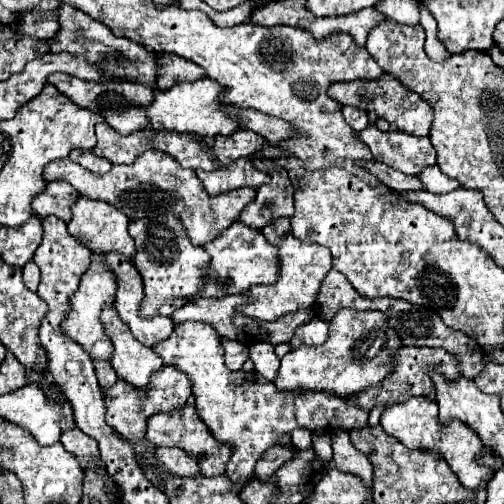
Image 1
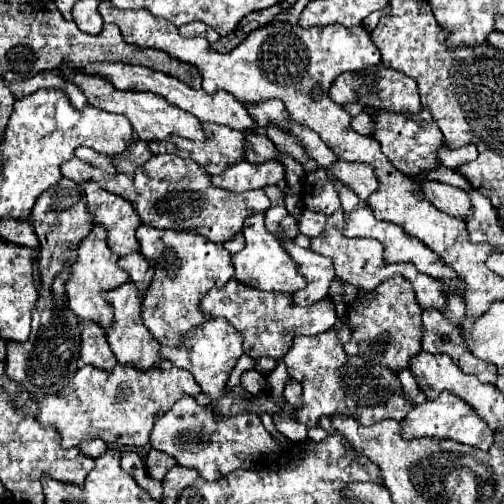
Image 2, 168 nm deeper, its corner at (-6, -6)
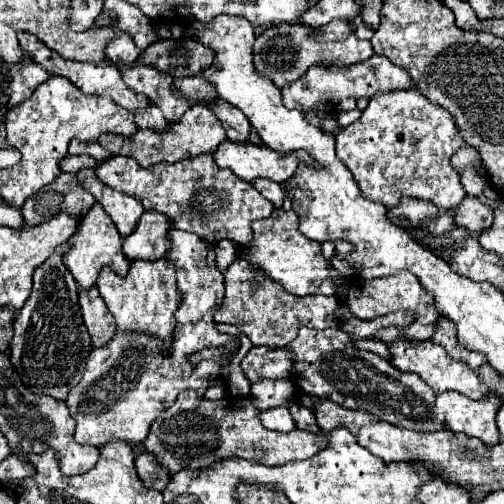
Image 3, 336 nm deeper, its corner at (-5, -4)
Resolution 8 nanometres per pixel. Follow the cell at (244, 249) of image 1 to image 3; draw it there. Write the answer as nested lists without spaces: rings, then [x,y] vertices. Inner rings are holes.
[[[275,210],[269,218],[265,220],[255,220],[253,222],[253,240],[243,248],[243,258],[261,268],[265,274],[269,274],[273,280],[283,284],[283,288],[295,296],[309,296],[309,294],[325,294],[333,296],[337,294],[339,286],[339,276],[331,270],[329,260],[321,252],[321,244],[305,238],[299,232],[299,218],[293,210]]]

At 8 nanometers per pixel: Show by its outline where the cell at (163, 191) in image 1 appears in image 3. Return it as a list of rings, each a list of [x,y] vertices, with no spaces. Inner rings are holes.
[[[211,154],[149,168],[141,168],[127,156],[111,156],[105,164],[97,166],[95,172],[99,180],[123,194],[137,198],[147,210],[157,210],[169,216],[173,228],[193,232],[211,244],[217,244],[225,238],[237,244],[249,244],[253,238],[251,222],[269,218],[275,208],[249,182],[237,178],[229,170],[221,170]]]

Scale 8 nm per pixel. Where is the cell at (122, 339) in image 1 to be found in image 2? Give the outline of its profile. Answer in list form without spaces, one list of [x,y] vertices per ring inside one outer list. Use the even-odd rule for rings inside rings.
[[[126,282],[110,292],[104,292],[104,298],[108,302],[112,302],[114,306],[114,324],[108,332],[108,344],[118,360],[118,364],[122,366],[134,366],[136,370],[152,370],[152,368],[172,368],[172,364],[164,358],[160,358],[160,342],[154,342],[152,334],[146,330],[146,326],[142,324],[140,312],[142,312],[142,300],[136,294],[136,288],[132,282]]]

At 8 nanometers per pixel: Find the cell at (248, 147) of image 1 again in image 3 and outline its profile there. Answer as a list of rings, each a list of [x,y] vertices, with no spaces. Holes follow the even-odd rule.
[[[195,104],[193,108],[189,108],[181,122],[177,124],[169,124],[169,128],[161,134],[161,132],[153,132],[153,130],[139,130],[133,136],[109,136],[109,134],[101,134],[97,138],[97,142],[107,148],[111,154],[121,154],[121,156],[133,156],[139,166],[147,168],[159,162],[167,162],[167,164],[175,164],[179,160],[187,160],[187,158],[195,158],[199,154],[211,154],[215,152],[215,148],[225,140],[225,130],[221,128],[221,122],[217,120],[217,116],[205,108],[205,104]]]

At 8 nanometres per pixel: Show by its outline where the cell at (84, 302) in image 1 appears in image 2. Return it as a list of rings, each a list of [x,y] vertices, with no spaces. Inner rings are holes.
[[[94,226],[92,232],[82,240],[78,246],[78,262],[72,268],[72,278],[66,284],[66,294],[68,294],[68,308],[74,312],[78,322],[98,322],[104,332],[110,330],[114,310],[102,298],[102,292],[114,290],[120,284],[128,280],[128,274],[116,264],[118,256],[114,256],[106,244],[106,230],[102,226]]]

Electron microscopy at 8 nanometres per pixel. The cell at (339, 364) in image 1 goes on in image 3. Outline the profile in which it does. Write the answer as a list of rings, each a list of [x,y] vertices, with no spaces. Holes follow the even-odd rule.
[[[399,272],[389,278],[353,282],[347,292],[347,306],[357,318],[363,318],[363,320],[369,320],[369,318],[375,318],[375,316],[381,316],[387,312],[397,312],[397,310],[415,310],[417,320],[407,328],[407,332],[401,334],[401,332],[397,332],[397,328],[385,328],[375,336],[377,340],[381,340],[385,344],[391,344],[391,342],[399,340],[401,336],[407,340],[429,340],[437,328],[437,320],[441,318],[437,308],[433,308],[433,294],[425,292],[425,288],[421,288],[419,280],[411,272]]]

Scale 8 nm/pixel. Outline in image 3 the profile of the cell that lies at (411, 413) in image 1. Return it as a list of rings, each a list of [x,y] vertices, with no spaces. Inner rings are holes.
[[[445,392],[437,396],[435,404],[443,410],[445,422],[453,432],[475,436],[485,444],[497,444],[499,430],[495,416],[503,404],[497,394],[489,392],[481,400],[471,400],[459,392]]]

